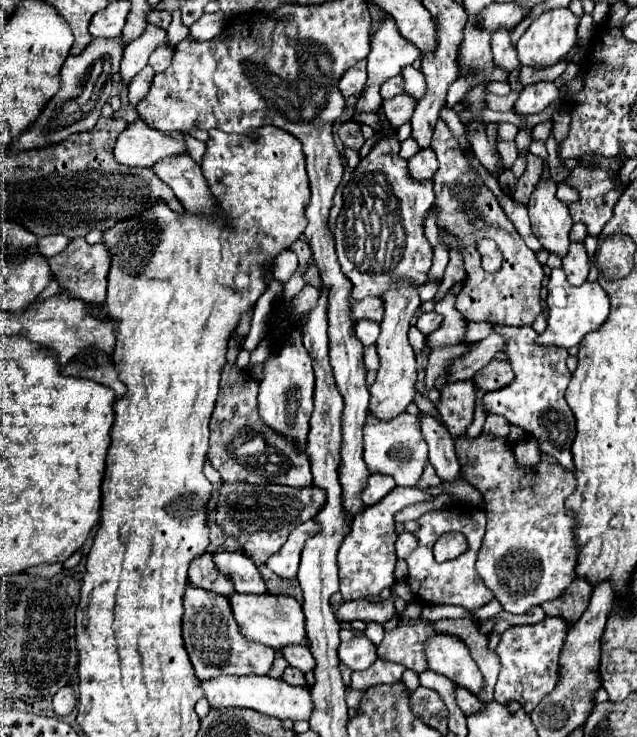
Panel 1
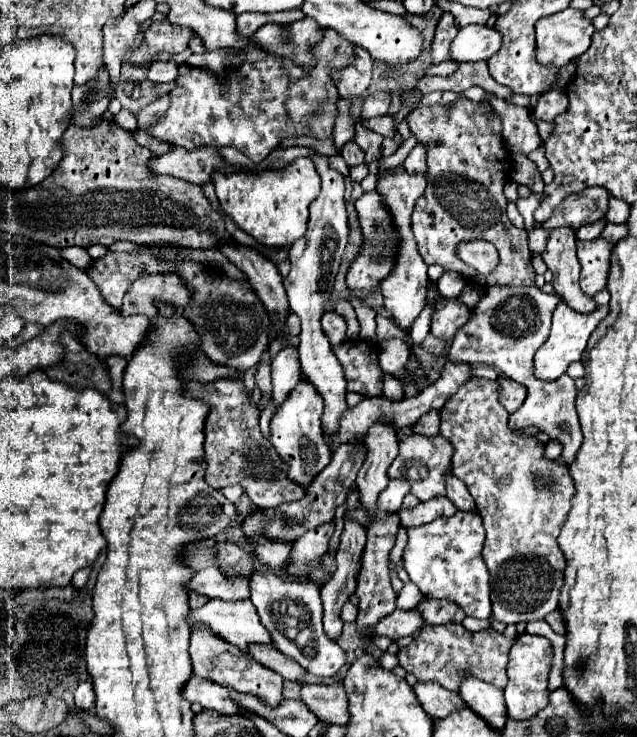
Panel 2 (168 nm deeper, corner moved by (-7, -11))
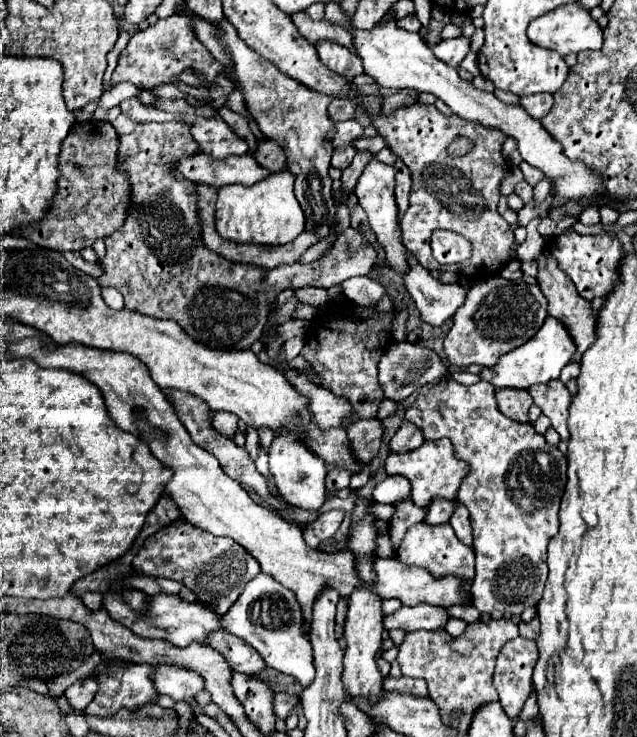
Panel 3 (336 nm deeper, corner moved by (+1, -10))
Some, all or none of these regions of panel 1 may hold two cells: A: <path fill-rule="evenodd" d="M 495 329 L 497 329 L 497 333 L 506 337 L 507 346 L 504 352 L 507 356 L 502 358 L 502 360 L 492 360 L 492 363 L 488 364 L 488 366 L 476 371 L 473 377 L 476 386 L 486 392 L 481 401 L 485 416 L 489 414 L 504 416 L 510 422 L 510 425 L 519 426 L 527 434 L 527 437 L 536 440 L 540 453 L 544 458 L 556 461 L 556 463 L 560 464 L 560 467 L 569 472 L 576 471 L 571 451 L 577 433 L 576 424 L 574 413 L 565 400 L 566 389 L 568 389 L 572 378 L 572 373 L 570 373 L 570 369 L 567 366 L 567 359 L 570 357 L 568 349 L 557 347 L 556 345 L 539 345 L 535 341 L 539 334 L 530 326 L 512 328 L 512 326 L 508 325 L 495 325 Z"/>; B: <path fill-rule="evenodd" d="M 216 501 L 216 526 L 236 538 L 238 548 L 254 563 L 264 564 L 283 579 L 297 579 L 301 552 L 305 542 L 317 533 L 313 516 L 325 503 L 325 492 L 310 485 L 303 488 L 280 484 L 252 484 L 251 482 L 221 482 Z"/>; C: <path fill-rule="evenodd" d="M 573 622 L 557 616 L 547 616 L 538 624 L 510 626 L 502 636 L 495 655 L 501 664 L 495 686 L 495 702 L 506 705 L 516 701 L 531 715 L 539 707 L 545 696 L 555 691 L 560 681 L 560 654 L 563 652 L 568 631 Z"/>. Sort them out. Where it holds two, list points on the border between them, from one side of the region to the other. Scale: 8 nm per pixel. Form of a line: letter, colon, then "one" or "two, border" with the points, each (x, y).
A: two, border (506, 356), (513, 370), (513, 379), (502, 387), (486, 392)
B: two, border (312, 519), (307, 519), (300, 523), (287, 536), (279, 550), (264, 562)
C: one

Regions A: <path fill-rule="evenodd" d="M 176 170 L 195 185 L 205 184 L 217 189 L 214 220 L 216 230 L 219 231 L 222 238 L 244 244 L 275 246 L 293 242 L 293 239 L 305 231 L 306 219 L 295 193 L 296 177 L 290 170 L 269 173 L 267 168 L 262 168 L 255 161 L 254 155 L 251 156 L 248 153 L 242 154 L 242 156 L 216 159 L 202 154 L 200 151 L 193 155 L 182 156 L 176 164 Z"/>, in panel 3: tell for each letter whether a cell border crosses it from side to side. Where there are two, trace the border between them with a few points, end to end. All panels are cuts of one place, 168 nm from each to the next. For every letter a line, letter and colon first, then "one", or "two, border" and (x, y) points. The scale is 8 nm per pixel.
A: two, border (269, 175), (252, 185), (230, 183), (221, 185), (217, 189)

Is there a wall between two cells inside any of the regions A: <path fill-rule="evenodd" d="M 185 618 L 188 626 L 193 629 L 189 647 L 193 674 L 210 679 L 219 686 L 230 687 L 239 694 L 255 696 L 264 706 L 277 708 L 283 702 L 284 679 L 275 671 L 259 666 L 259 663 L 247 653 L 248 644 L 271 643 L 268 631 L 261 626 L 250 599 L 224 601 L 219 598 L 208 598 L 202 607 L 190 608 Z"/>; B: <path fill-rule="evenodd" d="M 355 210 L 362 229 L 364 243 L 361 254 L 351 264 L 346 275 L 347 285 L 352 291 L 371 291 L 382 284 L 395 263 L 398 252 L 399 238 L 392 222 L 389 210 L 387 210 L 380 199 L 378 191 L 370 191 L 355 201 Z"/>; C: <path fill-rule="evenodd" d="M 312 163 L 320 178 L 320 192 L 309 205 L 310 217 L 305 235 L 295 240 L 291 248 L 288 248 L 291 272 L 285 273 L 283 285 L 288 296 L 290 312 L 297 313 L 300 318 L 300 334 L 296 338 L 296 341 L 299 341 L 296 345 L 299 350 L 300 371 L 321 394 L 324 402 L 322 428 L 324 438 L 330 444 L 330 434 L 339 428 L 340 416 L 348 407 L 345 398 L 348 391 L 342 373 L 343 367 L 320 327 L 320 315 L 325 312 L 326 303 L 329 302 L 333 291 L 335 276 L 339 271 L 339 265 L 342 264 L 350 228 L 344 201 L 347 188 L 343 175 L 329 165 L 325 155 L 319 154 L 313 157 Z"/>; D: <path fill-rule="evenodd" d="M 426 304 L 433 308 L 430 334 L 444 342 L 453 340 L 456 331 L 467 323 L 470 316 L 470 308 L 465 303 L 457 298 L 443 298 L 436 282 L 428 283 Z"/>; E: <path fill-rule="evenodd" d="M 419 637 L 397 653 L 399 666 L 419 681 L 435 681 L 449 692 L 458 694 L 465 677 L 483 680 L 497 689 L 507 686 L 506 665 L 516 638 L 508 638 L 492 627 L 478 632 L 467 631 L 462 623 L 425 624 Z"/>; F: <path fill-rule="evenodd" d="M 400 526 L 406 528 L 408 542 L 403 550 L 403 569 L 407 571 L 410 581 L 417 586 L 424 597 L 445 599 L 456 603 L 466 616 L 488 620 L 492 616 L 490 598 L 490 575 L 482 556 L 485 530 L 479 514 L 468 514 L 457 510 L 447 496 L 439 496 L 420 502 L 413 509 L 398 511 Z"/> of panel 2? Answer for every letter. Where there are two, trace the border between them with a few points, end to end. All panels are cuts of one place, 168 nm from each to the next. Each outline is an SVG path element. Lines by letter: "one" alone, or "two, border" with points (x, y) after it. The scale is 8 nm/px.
A: two, border (193, 629), (205, 628), (218, 638), (231, 645), (236, 645), (246, 652)
B: one
C: one
D: one
E: one
F: two, border (458, 510), (450, 516), (438, 517), (428, 523), (408, 526), (406, 528)

